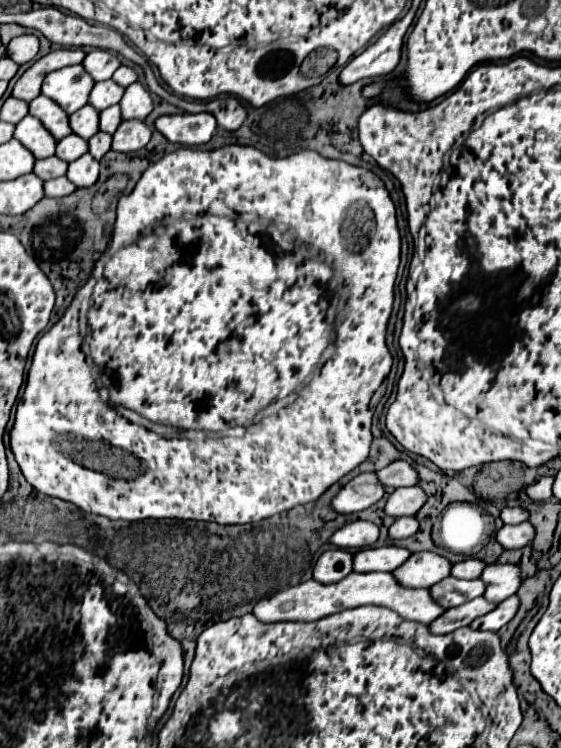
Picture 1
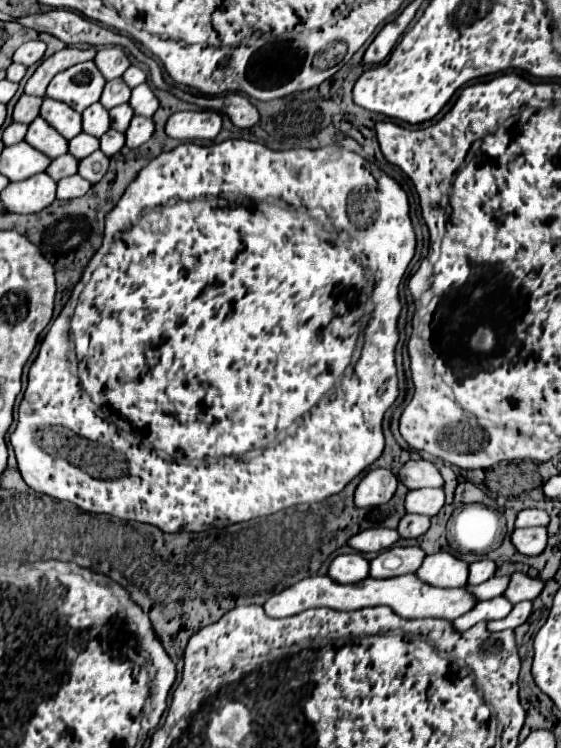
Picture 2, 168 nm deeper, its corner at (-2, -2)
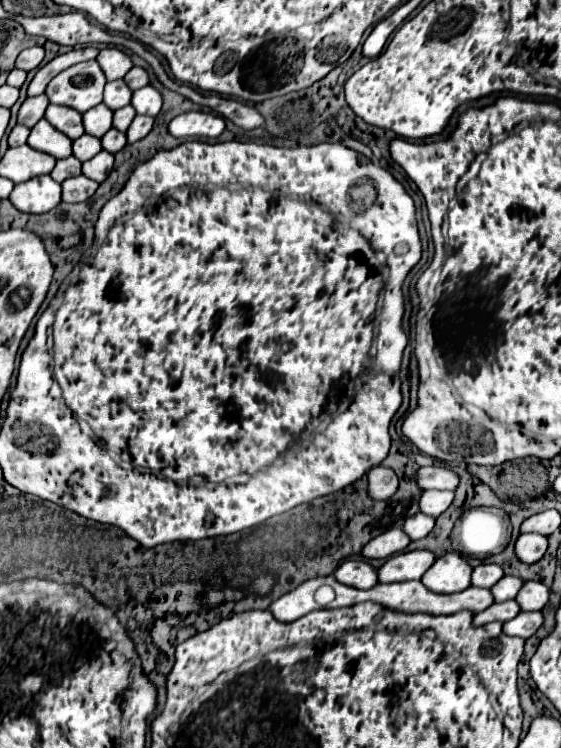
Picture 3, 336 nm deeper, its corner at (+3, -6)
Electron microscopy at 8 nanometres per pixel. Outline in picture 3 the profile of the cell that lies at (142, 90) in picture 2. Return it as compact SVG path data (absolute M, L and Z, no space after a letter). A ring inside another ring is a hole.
M144 86L140 90L136 90L132 94L132 106L136 108L138 114L144 114L144 116L156 116L162 108L162 96L156 88L152 86Z

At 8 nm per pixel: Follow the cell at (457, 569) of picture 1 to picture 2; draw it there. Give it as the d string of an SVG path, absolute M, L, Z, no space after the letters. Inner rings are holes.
M481 558L481 560L473 562L473 564L469 566L469 584L471 584L471 586L477 586L477 584L489 580L489 578L495 574L495 570L497 570L497 566L495 566L495 562L489 560L489 558Z

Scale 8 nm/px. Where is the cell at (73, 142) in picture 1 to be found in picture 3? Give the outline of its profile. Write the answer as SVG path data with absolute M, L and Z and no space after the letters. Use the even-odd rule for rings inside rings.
M82 134L78 140L74 140L74 146L72 146L72 152L80 162L86 162L88 158L94 158L100 150L102 150L100 138L90 136L90 134Z

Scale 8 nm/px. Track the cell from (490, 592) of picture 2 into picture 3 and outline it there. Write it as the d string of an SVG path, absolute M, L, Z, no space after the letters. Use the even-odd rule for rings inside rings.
M504 576L504 578L500 578L490 588L490 592L494 596L494 602L504 602L504 600L512 600L518 594L520 586L522 586L520 578L516 578L516 576Z

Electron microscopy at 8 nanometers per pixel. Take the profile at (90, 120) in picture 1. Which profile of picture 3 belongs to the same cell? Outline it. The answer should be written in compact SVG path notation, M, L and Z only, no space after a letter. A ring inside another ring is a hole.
M104 104L84 112L84 130L96 138L102 138L112 128L112 110Z

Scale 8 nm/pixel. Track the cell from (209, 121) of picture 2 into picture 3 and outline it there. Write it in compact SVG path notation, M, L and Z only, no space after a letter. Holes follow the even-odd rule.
M184 112L168 124L168 130L174 138L218 138L224 130L224 120L218 114Z

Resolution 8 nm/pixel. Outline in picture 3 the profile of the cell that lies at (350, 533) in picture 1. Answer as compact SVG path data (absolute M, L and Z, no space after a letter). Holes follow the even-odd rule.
M390 528L388 532L376 536L362 548L362 556L366 558L390 558L392 554L404 550L410 544L410 538L400 528Z

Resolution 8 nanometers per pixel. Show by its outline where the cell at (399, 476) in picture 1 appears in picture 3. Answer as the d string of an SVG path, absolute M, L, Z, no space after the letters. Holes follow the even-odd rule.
M422 466L416 472L416 484L424 490L454 490L458 486L458 476L444 466Z

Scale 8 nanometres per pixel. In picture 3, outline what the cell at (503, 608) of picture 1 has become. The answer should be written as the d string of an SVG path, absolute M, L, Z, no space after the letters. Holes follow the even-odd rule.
M520 612L518 616L514 616L512 620L504 622L504 634L508 636L520 636L520 638L530 638L532 634L536 634L536 630L542 624L542 614L540 612Z

